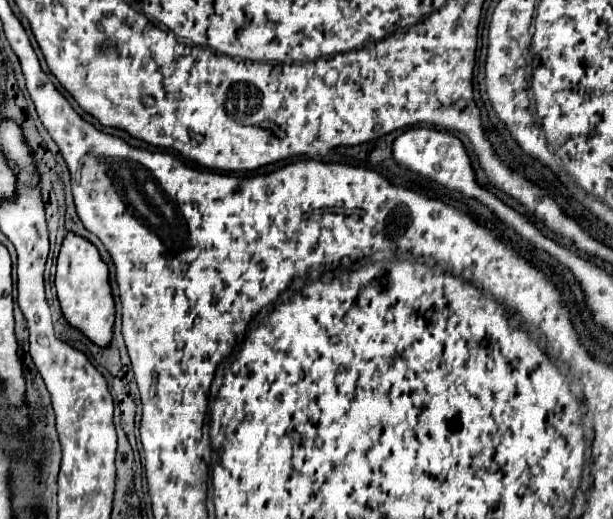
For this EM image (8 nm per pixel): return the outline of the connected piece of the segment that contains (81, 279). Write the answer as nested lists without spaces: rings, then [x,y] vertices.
[[[67,234],[57,258],[55,290],[61,312],[69,326],[83,332],[93,344],[105,348],[113,340],[115,324],[115,300],[109,286],[109,268],[101,260],[97,248],[77,234]]]

